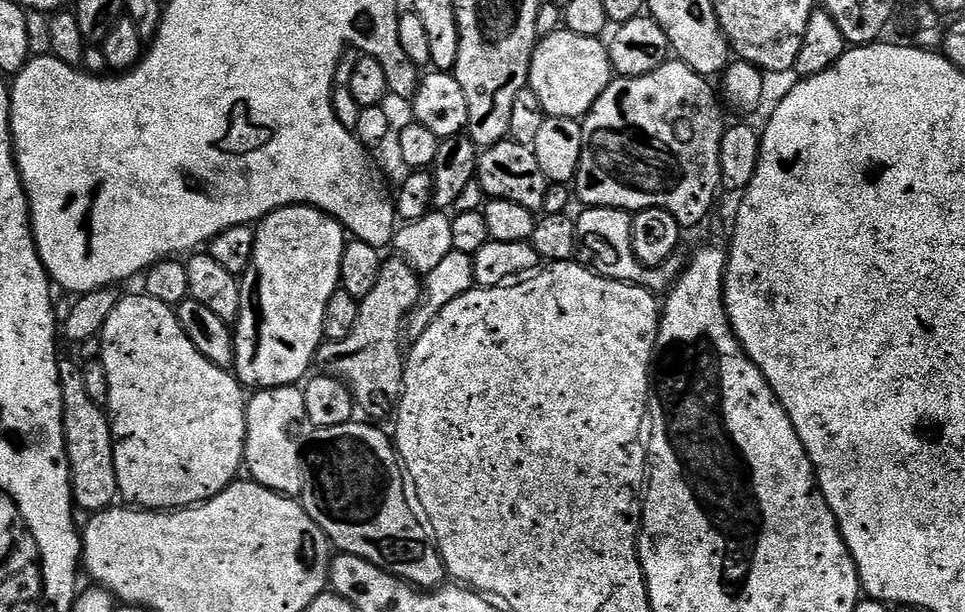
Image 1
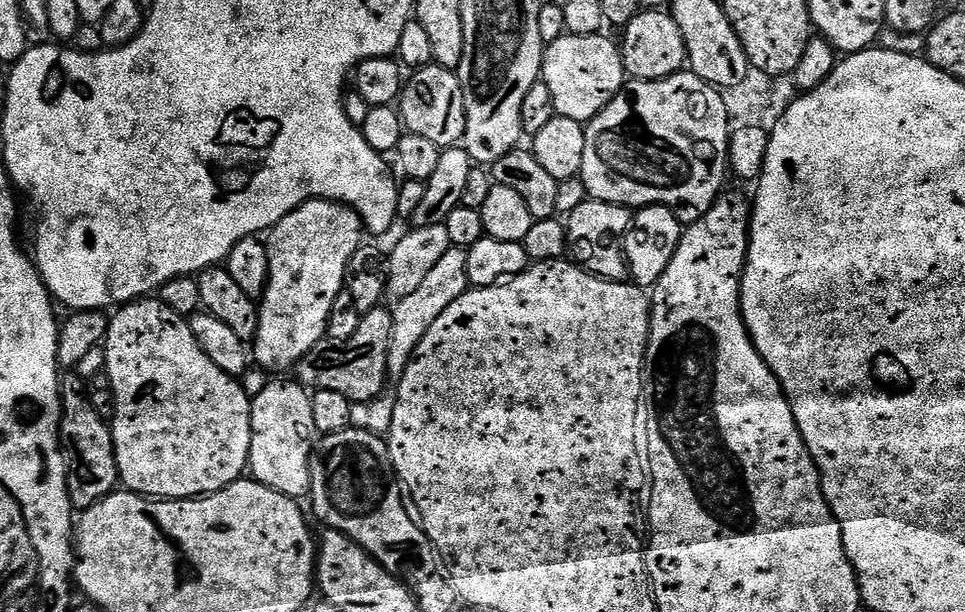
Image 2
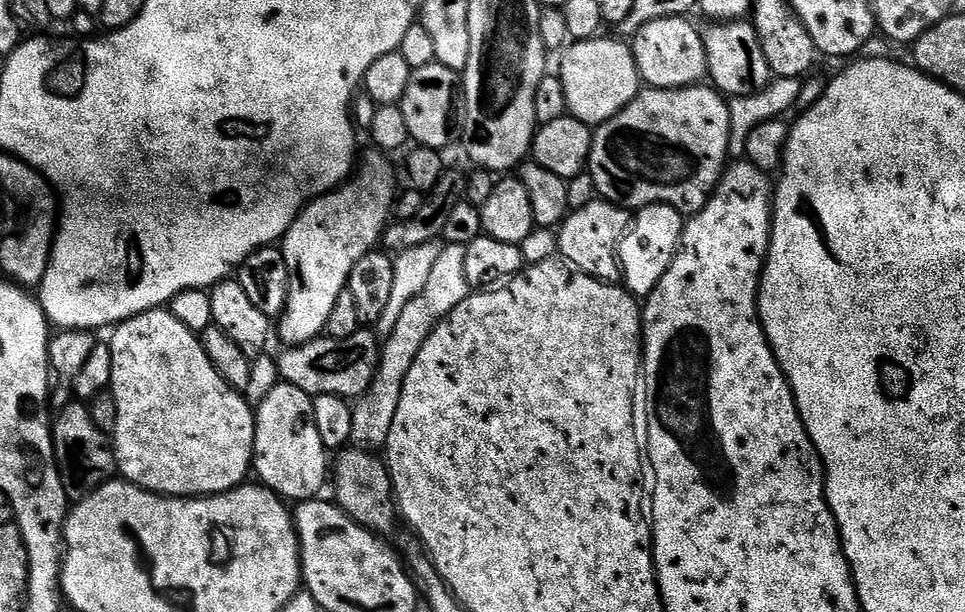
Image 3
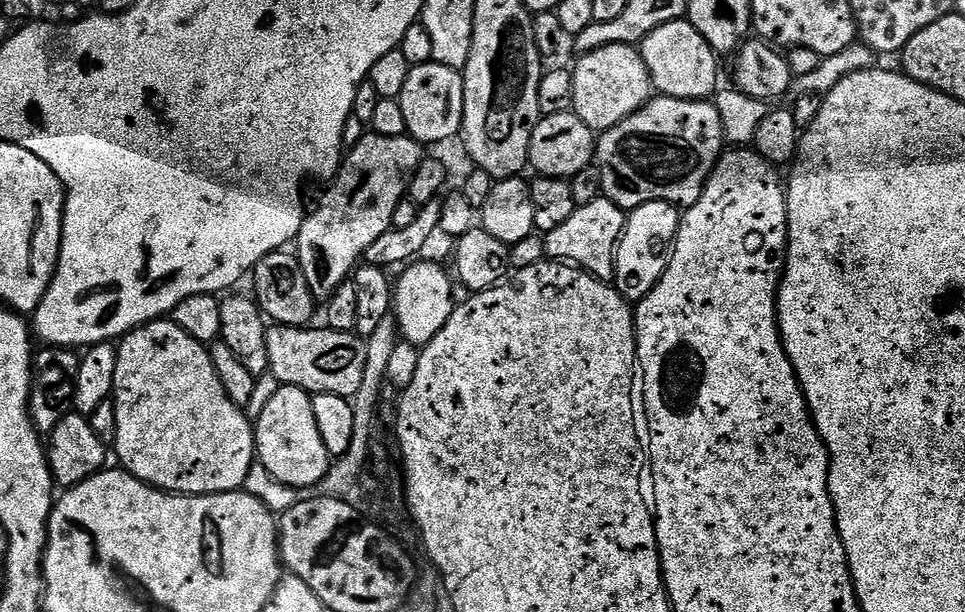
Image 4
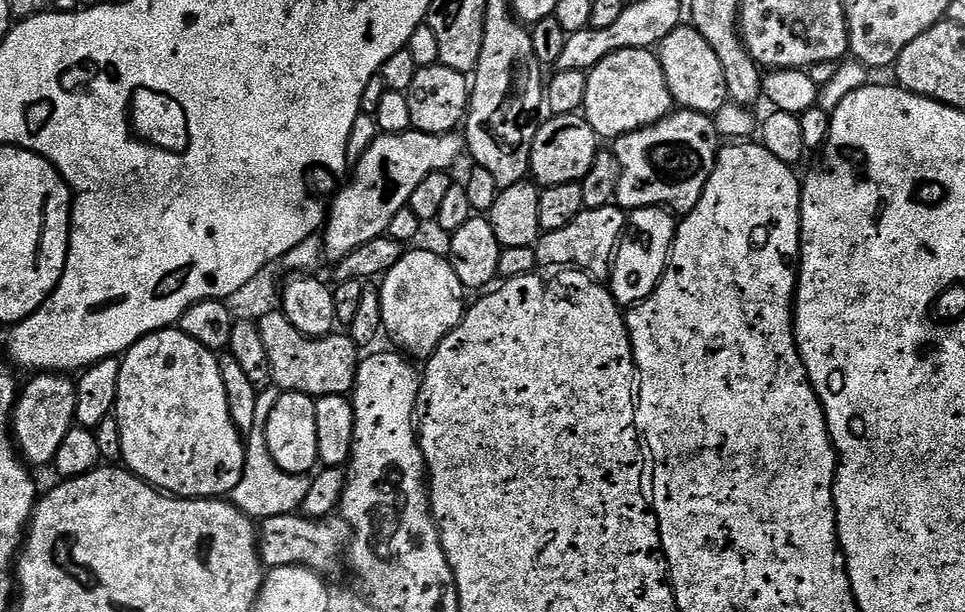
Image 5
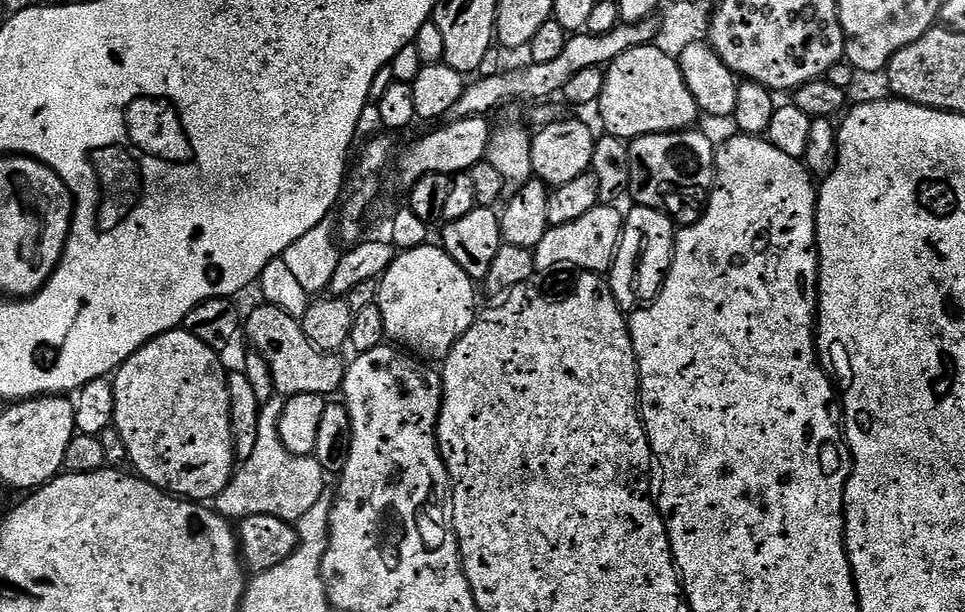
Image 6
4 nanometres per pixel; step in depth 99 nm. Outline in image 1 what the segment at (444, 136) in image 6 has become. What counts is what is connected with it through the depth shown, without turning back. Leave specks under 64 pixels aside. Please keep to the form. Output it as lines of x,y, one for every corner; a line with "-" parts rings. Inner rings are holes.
292,204
288,208
274,210
255,225
254,231
256,237
250,270
240,280
242,306
232,338
236,355
234,375
241,385
252,387
252,390
296,386
309,375
316,351
324,340
326,302
330,302
340,287
346,233
333,216
307,204

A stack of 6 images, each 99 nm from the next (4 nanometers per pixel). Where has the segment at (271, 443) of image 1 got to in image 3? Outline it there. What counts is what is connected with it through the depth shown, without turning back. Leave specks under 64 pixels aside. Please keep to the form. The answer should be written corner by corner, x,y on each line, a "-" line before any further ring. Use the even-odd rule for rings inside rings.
279,382
255,409
256,450
254,472
260,475
259,483
288,502
299,502
319,497
330,480
330,452
324,447
318,426
314,426
313,397
298,390
298,386

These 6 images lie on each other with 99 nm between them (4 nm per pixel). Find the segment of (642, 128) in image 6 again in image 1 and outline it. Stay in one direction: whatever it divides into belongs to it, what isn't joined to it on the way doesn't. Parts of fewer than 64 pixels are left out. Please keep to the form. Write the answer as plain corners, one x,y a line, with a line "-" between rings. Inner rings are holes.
561,30
549,36
539,37
530,58
528,87
538,94
545,117
574,118
580,120
598,102
606,86
614,79
608,46
603,39
583,36

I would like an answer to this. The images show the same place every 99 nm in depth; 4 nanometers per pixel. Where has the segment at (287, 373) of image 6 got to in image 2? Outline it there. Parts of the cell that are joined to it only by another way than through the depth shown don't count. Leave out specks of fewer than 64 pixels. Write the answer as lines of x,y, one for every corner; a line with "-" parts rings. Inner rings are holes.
381,306
363,313
358,331
349,340
323,339
301,358
295,366
294,376
309,390
334,390
353,404
370,402
385,395
384,384
389,383
388,355
390,354
392,313

